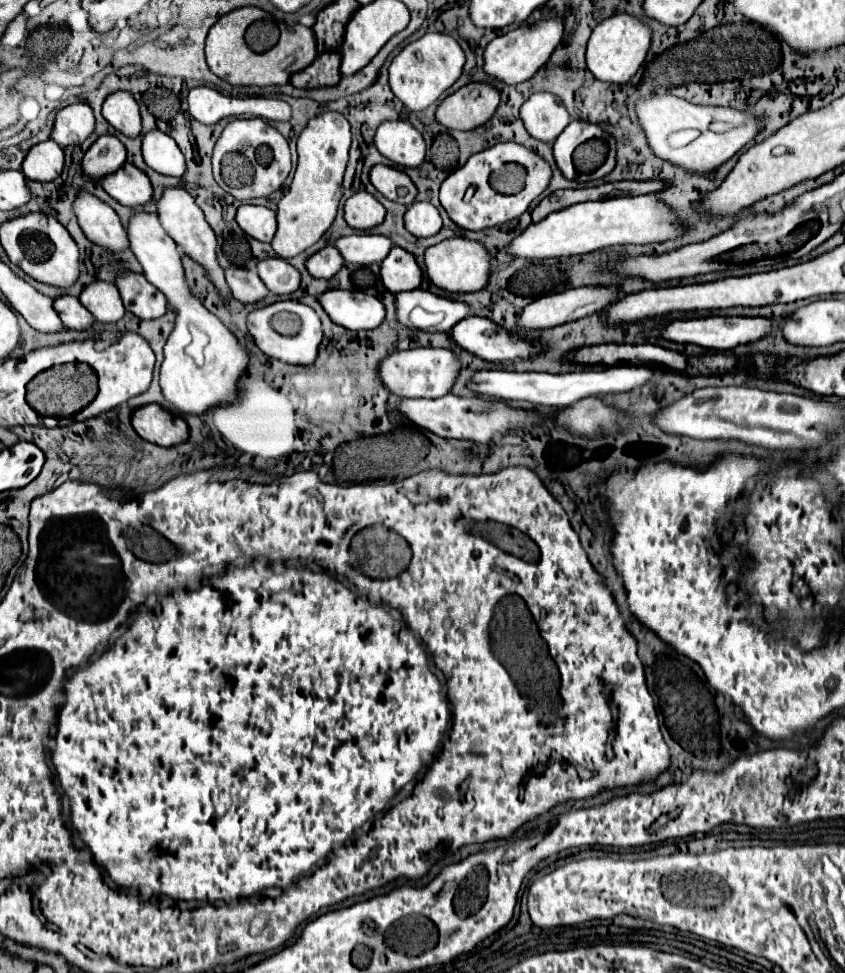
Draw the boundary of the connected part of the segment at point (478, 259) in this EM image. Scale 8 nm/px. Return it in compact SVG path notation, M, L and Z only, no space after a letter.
M466 238L444 240L436 246L430 246L424 254L428 282L450 294L468 294L468 292L482 290L488 282L488 270L490 270L488 260L490 260L490 256L488 256L486 248L480 242L466 240Z

